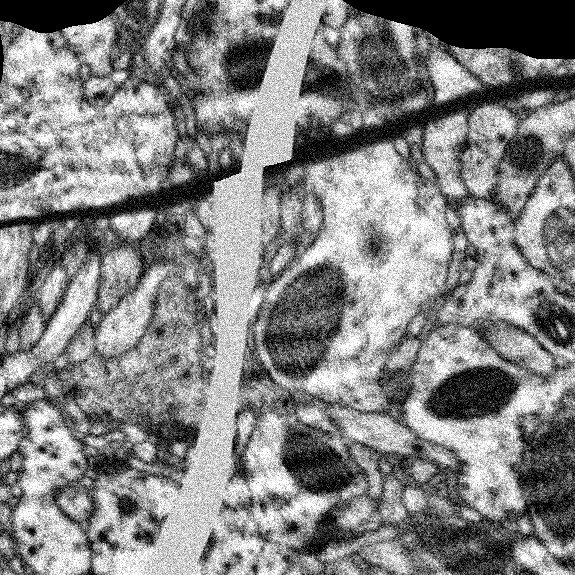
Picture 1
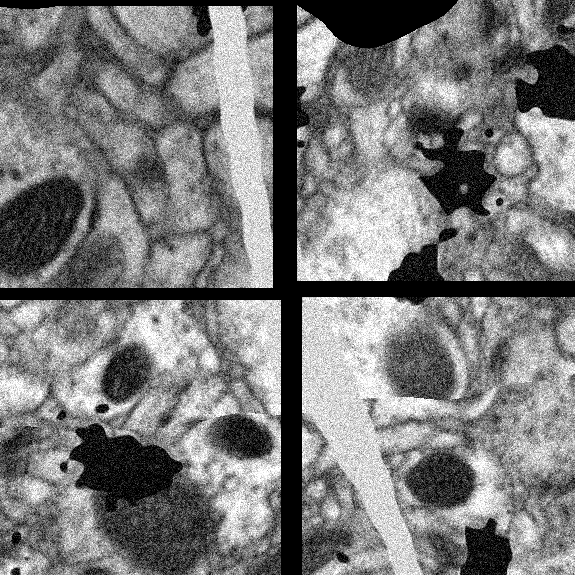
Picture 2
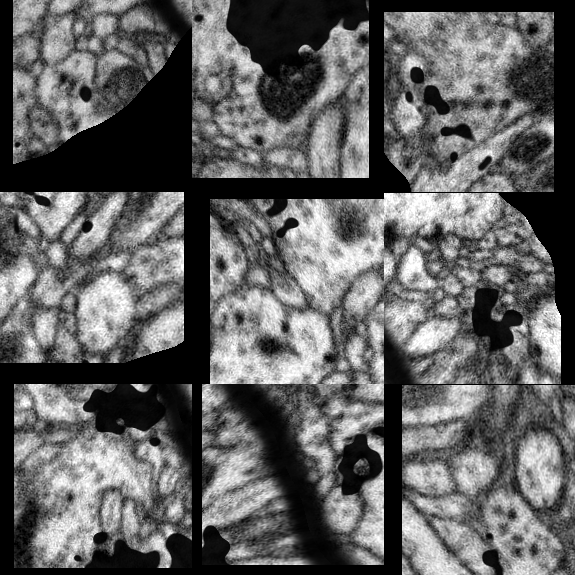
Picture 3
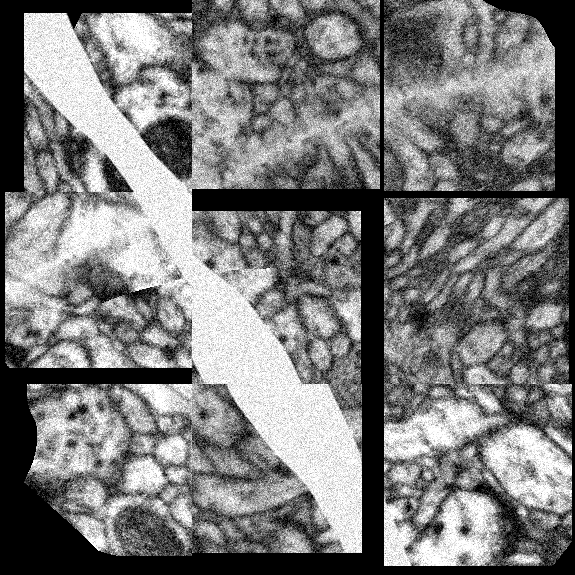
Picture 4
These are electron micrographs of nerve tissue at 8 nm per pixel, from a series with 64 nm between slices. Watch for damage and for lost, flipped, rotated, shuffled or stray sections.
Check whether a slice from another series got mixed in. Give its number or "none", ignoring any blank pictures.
none

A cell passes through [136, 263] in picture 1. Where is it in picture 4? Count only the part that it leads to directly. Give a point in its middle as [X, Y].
[482, 342]

